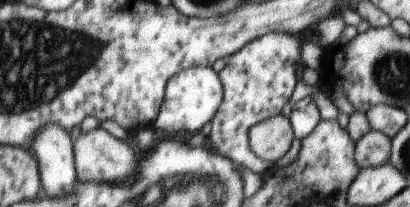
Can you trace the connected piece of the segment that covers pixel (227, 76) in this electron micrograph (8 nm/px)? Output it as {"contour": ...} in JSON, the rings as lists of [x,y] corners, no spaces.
{"contour":[[[266,33],[229,56],[228,63],[219,72],[224,84],[224,100],[208,127],[206,145],[216,150],[221,157],[242,164],[261,177],[272,165],[256,158],[247,149],[248,132],[255,124],[279,115],[280,109],[295,91],[294,61],[298,59],[298,45],[298,39],[286,33]]]}

